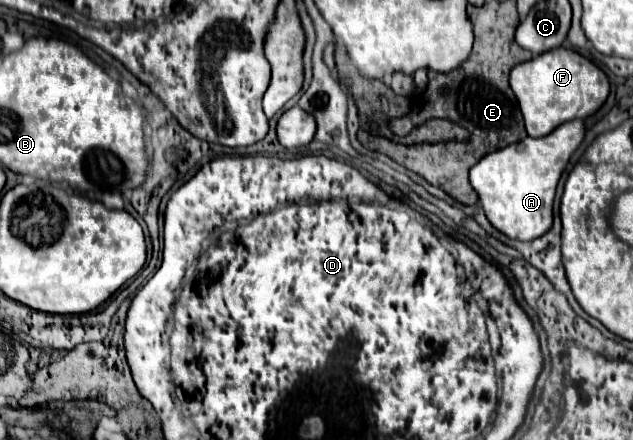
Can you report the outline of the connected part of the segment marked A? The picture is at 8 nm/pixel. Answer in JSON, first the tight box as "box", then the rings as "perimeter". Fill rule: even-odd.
{"box":[470,119,584,241],"perimeter":[[[574,119],[574,121],[562,123],[558,129],[554,129],[546,137],[538,137],[538,139],[526,137],[524,141],[520,141],[516,145],[508,145],[504,149],[484,155],[470,169],[470,185],[478,193],[480,205],[484,209],[484,215],[488,217],[488,221],[500,233],[504,233],[508,239],[532,241],[532,239],[544,235],[552,227],[552,203],[554,203],[558,179],[560,179],[570,155],[576,151],[576,147],[582,143],[582,139],[584,139],[584,123],[580,119]]]}

